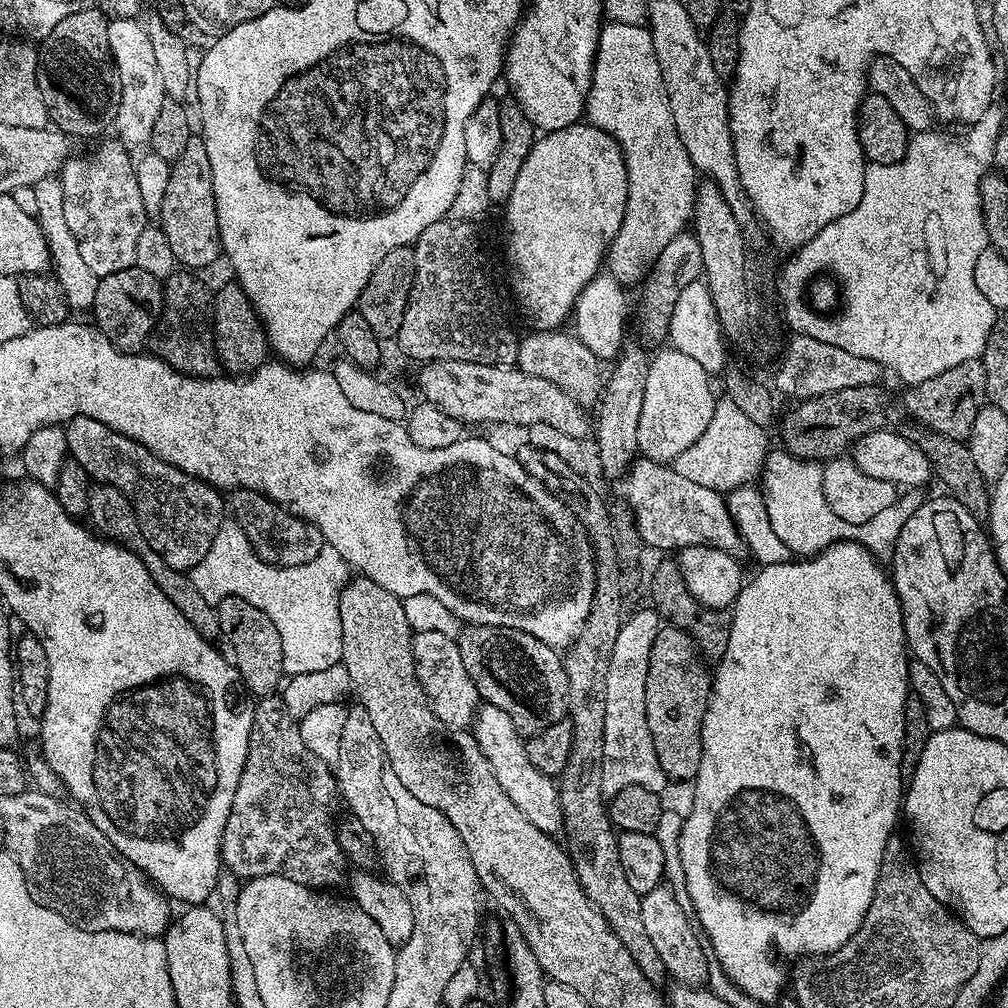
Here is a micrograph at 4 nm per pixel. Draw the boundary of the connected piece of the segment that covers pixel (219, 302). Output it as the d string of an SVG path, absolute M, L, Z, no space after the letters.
M235 282L224 284L220 289L215 289L212 298L212 334L216 338L216 357L220 359L221 369L229 377L243 378L257 372L269 359L270 349L268 335L264 333L264 324L260 316L252 309L250 298L242 290L242 286Z

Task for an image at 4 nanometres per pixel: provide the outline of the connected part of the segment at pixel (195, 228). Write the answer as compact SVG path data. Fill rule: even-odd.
M193 134L186 142L186 150L171 161L170 182L166 182L166 198L162 198L159 227L164 229L170 250L174 250L177 265L188 270L208 268L216 259L221 259L218 210L214 198L214 178L210 174L210 157L199 135Z

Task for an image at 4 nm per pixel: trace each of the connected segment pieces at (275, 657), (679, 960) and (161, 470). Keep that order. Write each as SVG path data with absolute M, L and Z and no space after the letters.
M237 596L226 598L215 605L215 610L220 623L220 636L228 643L230 659L240 671L245 688L256 698L273 695L285 679L282 666L282 646L285 642L278 634L278 626L274 626L274 622L270 622L258 606L250 606L250 602Z
M661 886L650 890L640 898L642 902L642 922L646 925L646 934L650 942L654 942L654 950L658 950L658 958L662 958L665 973L673 976L676 984L687 984L690 988L699 988L708 983L708 967L710 956L706 951L705 941L694 923L693 917L686 911L685 905L668 889Z
M76 416L68 421L64 432L68 456L76 460L93 481L114 486L122 490L126 498L130 498L140 533L144 535L145 542L166 562L166 566L187 573L198 566L202 558L206 558L206 550L210 550L210 542L214 542L214 534L218 534L218 526L226 518L226 500L220 497L223 496L221 489L213 488L207 480L200 480L197 476L178 470L178 466L158 458L134 438L126 438L126 434L118 434L118 430L110 430L110 426L98 422L98 418Z

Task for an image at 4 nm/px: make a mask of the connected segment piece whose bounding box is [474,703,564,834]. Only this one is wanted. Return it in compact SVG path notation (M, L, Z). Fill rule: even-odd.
M481 703L474 721L476 744L482 750L486 762L490 762L490 770L494 770L494 778L498 778L498 786L506 790L506 798L538 826L538 830L556 834L564 828L564 811L560 805L560 789L553 777L542 774L530 762L530 754L526 754L526 740L520 730L514 726L510 714L506 710L498 710L498 706Z

